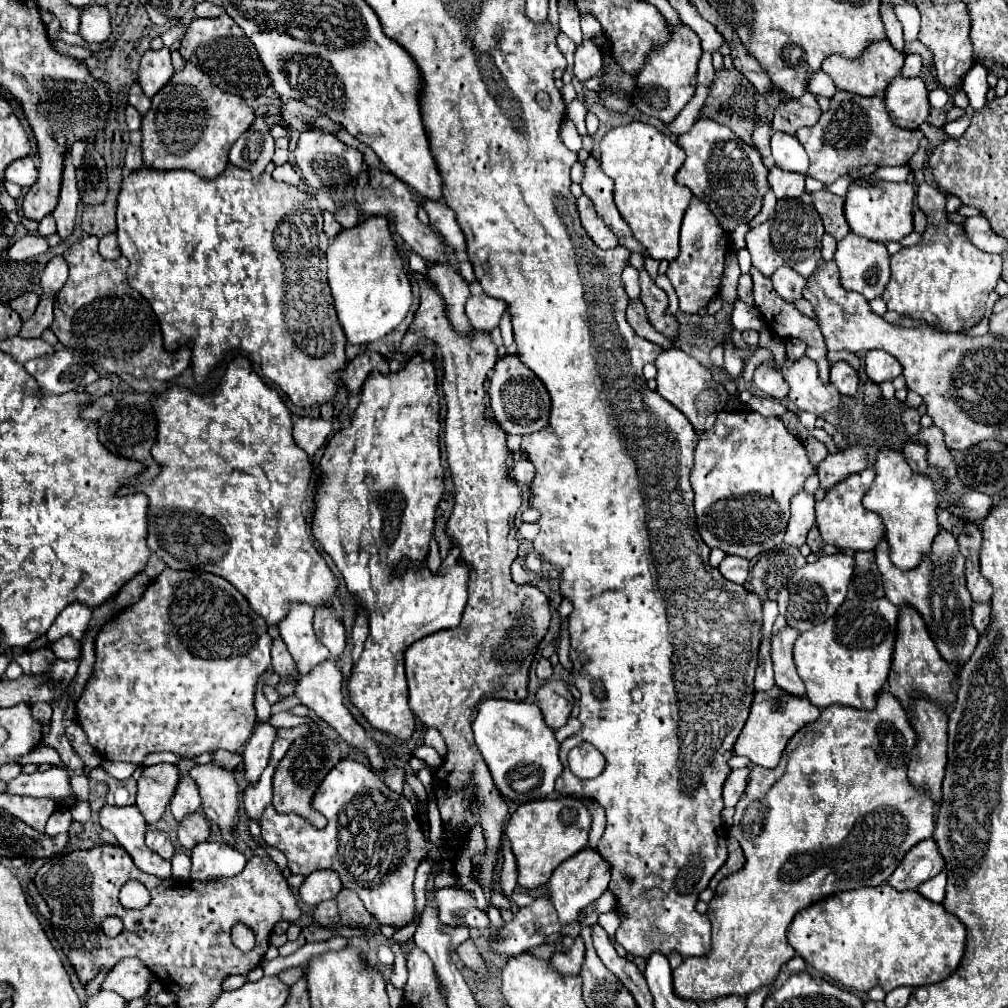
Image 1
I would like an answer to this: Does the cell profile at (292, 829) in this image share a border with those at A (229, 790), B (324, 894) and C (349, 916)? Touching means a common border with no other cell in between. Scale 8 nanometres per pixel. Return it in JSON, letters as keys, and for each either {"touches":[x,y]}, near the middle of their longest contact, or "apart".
{"A":"apart","B":{"touches":[327,869]},"C":{"touches":[361,901]}}

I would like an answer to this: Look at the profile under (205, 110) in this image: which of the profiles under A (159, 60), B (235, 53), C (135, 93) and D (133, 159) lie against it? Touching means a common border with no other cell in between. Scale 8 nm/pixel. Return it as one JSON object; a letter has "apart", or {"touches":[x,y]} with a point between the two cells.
{"A":{"touches":[164,84]},"B":{"touches":[215,83]},"C":{"touches":[148,108]},"D":{"touches":[141,154]}}

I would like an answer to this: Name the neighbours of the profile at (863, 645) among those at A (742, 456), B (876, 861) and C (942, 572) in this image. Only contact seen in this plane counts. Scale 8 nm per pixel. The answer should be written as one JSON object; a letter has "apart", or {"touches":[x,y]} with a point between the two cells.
{"A":"apart","B":{"touches":[855,707]},"C":{"touches":[891,601]}}

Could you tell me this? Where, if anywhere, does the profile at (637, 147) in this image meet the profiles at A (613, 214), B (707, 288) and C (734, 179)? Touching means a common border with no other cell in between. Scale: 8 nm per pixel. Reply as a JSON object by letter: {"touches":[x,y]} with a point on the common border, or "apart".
{"A":{"touches":[619,211]},"B":{"touches":[680,228]},"C":{"touches":[680,167]}}

